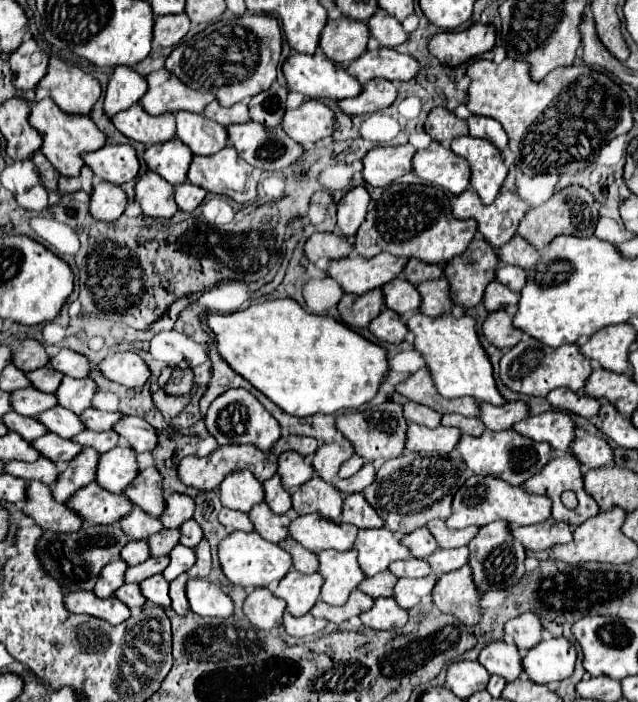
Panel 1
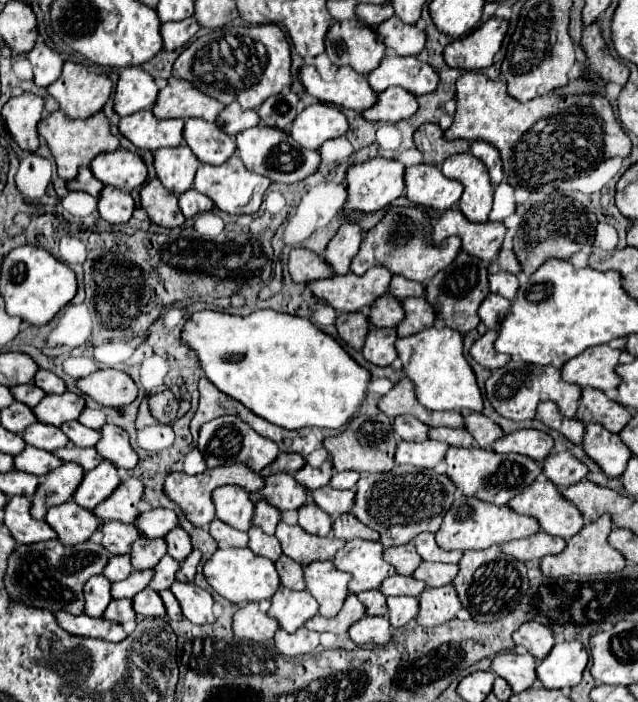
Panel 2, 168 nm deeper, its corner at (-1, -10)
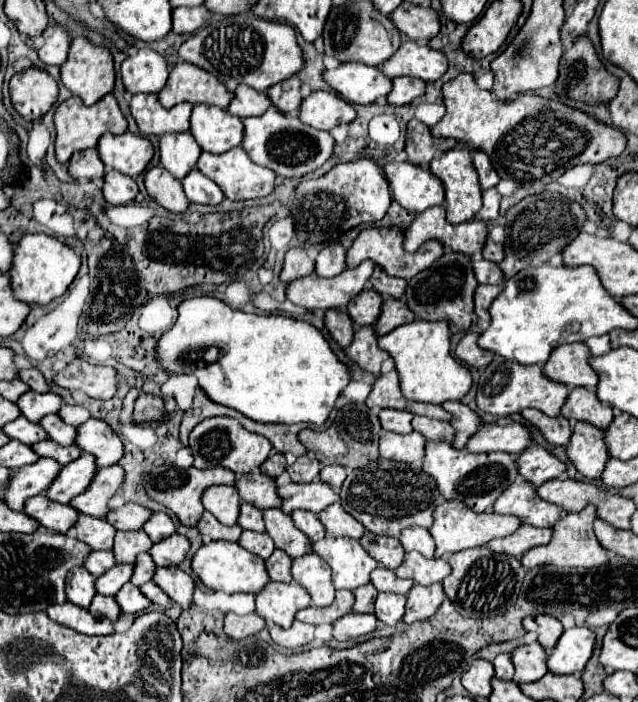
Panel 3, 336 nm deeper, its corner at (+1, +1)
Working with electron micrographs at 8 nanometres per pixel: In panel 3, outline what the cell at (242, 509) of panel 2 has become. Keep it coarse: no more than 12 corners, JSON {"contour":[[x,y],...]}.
{"contour":[[209,486],[203,506],[221,524],[239,518],[239,494],[233,486]]}

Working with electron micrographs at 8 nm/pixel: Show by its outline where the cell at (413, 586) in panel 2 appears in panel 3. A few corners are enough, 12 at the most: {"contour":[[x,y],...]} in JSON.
{"contour":[[379,566],[371,584],[379,592],[407,594],[413,580],[401,580]]}

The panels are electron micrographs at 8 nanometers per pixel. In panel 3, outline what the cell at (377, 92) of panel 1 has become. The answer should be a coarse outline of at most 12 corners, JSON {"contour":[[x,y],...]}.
{"contour":[[397,76],[387,102],[409,104],[425,94],[425,82]]}

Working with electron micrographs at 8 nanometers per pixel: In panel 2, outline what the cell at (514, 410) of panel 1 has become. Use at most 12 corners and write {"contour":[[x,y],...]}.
{"contour":[[461,411],[475,445],[489,449],[505,435],[483,413]]}

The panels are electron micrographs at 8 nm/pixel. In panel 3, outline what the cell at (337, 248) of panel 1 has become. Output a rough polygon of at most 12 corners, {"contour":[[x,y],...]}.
{"contour":[[303,248],[285,254],[279,278],[289,284],[313,274],[315,262]]}

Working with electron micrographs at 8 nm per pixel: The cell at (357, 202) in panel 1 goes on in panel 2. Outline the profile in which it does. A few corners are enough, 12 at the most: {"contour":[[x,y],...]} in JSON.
{"contour":[[343,223],[323,257],[333,273],[349,271],[363,241],[359,223]]}

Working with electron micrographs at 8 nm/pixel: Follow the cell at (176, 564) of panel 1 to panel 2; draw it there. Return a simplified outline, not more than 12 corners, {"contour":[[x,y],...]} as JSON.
{"contour":[[165,555],[149,587],[171,589],[181,563]]}

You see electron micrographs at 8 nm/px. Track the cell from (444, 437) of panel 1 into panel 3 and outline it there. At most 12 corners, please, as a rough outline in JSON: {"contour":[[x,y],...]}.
{"contour":[[383,432],[379,456],[395,462],[423,458],[425,440]]}

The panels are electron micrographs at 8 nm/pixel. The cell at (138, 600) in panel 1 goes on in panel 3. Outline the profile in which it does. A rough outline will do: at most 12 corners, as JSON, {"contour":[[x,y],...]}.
{"contour":[[95,594],[89,612],[95,618],[119,618],[119,606],[111,596]]}

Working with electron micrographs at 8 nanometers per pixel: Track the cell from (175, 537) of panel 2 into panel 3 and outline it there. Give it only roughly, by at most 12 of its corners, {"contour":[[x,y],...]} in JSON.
{"contour":[[153,512],[143,532],[153,542],[175,534],[165,512]]}

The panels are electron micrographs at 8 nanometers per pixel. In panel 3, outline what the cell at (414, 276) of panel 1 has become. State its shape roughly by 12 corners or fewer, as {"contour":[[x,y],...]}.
{"contour":[[375,266],[369,284],[381,296],[403,300],[407,282]]}

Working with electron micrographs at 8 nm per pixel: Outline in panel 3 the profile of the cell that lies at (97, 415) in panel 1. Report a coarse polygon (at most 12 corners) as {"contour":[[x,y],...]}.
{"contour":[[47,414],[39,424],[49,440],[61,446],[75,442],[75,428],[57,414]]}

